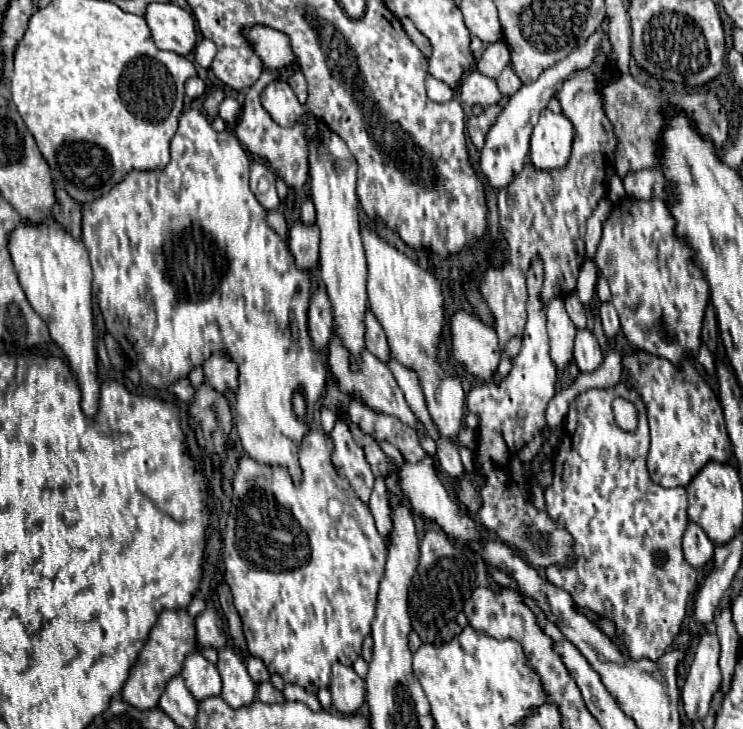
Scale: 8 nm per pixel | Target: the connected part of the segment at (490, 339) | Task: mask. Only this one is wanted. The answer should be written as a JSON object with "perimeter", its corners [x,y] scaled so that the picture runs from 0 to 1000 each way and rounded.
{"perimeter":[[[614,429],[606,443],[611,492],[638,517],[662,520],[673,498],[673,473],[665,449],[654,449],[633,429]]]}

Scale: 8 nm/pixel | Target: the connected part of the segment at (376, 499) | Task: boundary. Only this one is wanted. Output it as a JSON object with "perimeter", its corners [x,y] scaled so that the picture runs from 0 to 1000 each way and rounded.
{"perimeter":[[[509,654],[503,660],[503,668],[501,668],[501,679],[498,679],[498,701],[503,706],[503,715],[506,715],[506,726],[509,731],[520,739],[520,734],[525,731],[528,726],[528,717],[525,717],[525,695],[522,695],[522,679],[520,679],[520,668],[517,668],[517,657]]]}

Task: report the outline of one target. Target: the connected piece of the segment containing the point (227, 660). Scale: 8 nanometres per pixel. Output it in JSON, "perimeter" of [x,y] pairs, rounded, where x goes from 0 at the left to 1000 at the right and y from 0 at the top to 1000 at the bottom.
{"perimeter":[[[301,888],[293,893],[293,920],[299,926],[299,959],[320,973],[334,970],[342,964],[345,956],[345,937],[331,920],[328,907],[318,896],[315,888]]]}

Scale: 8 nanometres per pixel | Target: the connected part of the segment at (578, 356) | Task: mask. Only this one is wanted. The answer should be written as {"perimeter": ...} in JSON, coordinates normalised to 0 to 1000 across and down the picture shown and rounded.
{"perimeter":[[[778,451],[775,454],[775,471],[773,471],[773,492],[783,512],[794,512],[808,503],[810,498],[810,479],[794,451]]]}

